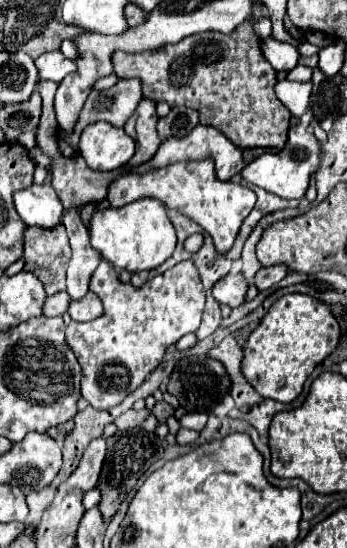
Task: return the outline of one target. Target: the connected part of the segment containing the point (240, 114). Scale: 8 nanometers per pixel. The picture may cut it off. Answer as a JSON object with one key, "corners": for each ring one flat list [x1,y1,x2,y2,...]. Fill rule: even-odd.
{"corners":[[249,22,237,26,229,34,221,32,203,32,193,34,177,44,167,44,149,52,113,52,113,72,119,78,141,78,143,96,155,102,169,102,169,106,187,106,199,112,199,122,221,130,235,146,245,148,283,148,287,140,287,130,291,122,291,112,277,100,273,88,277,84,275,70,263,58,261,40,253,32]]}

